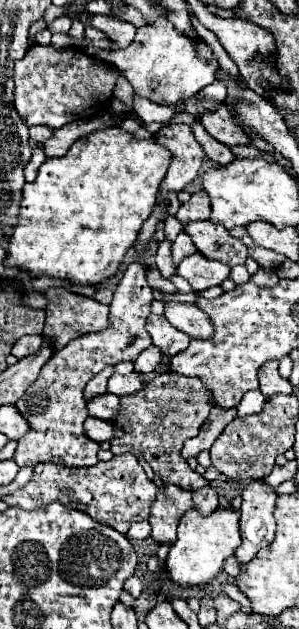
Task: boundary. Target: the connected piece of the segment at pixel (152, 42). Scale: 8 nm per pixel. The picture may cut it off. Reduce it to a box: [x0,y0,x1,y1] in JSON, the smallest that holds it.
[85,16,218,104]

